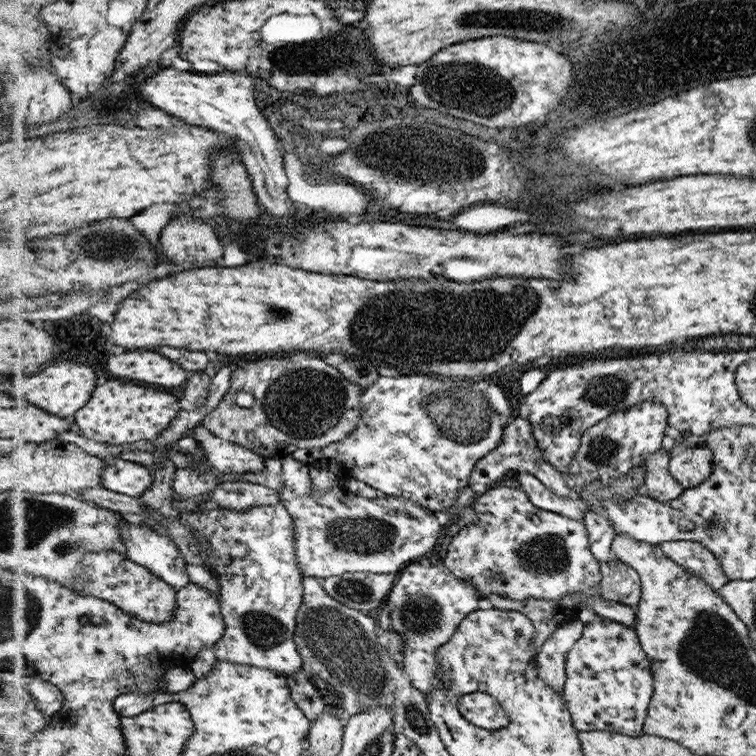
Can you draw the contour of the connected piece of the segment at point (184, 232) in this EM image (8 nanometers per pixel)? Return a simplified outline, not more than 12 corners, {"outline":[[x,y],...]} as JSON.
{"outline":[[184,214],[163,228],[164,252],[188,270],[224,258],[205,218]]}

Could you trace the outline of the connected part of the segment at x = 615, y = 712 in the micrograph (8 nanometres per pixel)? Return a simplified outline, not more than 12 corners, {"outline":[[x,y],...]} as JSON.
{"outline":[[596,615],[565,656],[574,730],[644,734],[652,664]]}

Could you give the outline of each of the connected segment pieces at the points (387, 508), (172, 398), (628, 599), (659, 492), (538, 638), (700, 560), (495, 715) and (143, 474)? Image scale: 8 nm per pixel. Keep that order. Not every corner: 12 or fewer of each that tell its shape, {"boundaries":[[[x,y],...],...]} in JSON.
{"boundaries":[[[281,460],[304,576],[426,562],[434,512],[408,498],[315,490]],[[120,378],[76,414],[102,447],[156,441],[187,406]],[[618,559],[600,563],[601,598],[633,608],[641,579]],[[672,454],[648,456],[644,492],[660,502],[674,500],[684,488],[670,473]],[[500,593],[494,608],[518,611],[536,628],[536,654],[554,631],[585,607],[578,593],[519,601]],[[668,540],[666,557],[717,592],[730,581],[719,558],[702,543]],[[483,692],[464,694],[457,708],[481,729],[510,722],[498,700]],[[105,455],[103,486],[141,497],[155,473],[139,462]]]}

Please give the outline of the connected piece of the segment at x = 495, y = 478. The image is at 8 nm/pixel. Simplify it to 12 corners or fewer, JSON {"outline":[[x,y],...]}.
{"outline":[[520,416],[503,428],[502,444],[473,466],[469,484],[496,485],[524,470],[568,498],[562,472],[546,462],[533,426]]}

